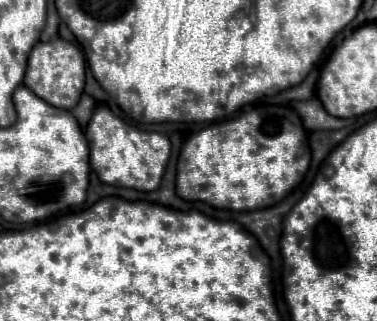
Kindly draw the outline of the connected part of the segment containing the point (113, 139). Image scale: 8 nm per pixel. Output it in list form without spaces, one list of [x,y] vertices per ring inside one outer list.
[[[100,106],[86,128],[86,138],[90,144],[90,164],[102,182],[142,192],[152,192],[160,186],[166,162],[170,158],[168,136],[139,130],[114,116],[108,106]]]

